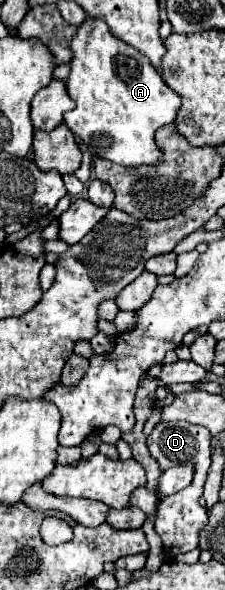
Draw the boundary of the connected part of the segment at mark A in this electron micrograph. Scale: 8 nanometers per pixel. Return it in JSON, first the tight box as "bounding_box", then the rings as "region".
{"bounding_box":[64,18,180,168],"region":[[[86,18],[86,22],[78,28],[78,32],[76,32],[76,36],[74,36],[74,42],[72,42],[70,46],[72,46],[74,54],[72,54],[72,70],[70,70],[70,76],[68,76],[68,80],[66,80],[66,88],[68,88],[70,98],[76,102],[76,108],[64,114],[64,122],[68,124],[68,128],[70,128],[84,144],[88,144],[88,146],[94,150],[96,156],[100,156],[100,158],[104,158],[104,160],[110,160],[110,162],[114,162],[114,164],[130,166],[130,168],[132,168],[132,166],[156,166],[156,164],[164,162],[162,148],[158,148],[158,144],[156,144],[156,140],[154,140],[154,134],[156,134],[158,128],[176,122],[176,116],[178,116],[178,110],[180,110],[180,96],[178,96],[172,88],[166,86],[166,82],[162,80],[162,76],[154,70],[154,66],[150,64],[150,60],[148,60],[144,54],[140,54],[138,50],[134,50],[132,46],[128,46],[126,42],[122,42],[120,38],[112,36],[110,30],[108,30],[108,26],[106,26],[106,22],[102,22],[102,20],[98,20],[98,18]]]}

